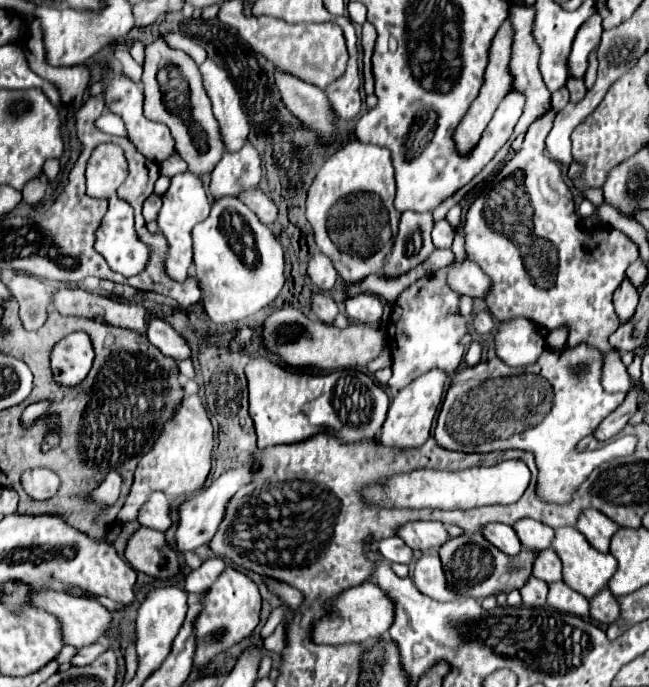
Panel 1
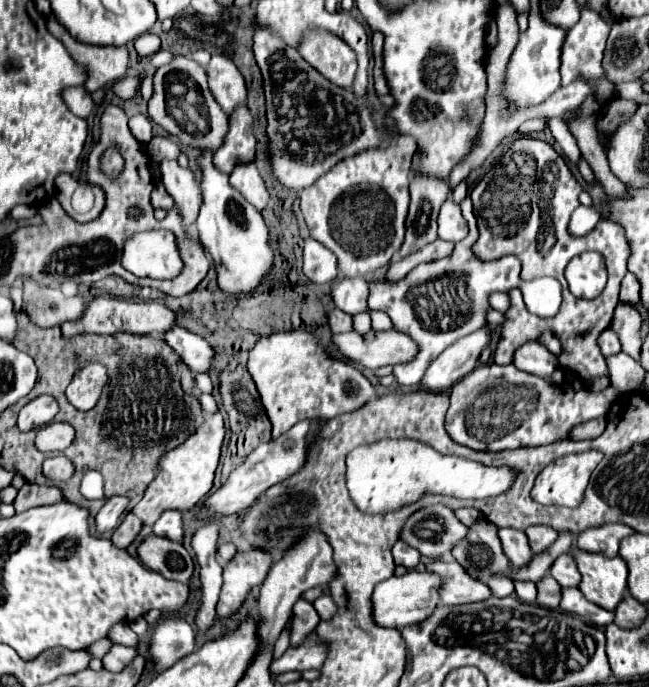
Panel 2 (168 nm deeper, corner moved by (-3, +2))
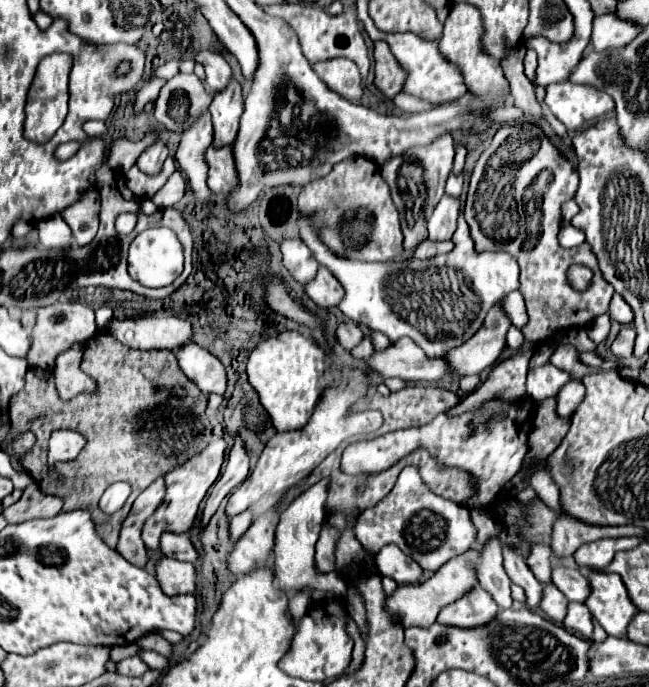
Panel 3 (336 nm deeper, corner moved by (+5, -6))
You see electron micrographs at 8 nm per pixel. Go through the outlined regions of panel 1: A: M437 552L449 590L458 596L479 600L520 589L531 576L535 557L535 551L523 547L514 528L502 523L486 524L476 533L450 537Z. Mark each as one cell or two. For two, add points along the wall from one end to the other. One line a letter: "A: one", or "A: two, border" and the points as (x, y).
A: two, border (478, 532), (499, 550), (509, 555), (516, 555), (523, 547)

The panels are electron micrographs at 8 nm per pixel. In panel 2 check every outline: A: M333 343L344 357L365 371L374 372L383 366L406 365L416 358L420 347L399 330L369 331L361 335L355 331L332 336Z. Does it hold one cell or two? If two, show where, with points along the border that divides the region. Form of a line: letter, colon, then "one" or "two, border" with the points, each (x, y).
A: one

